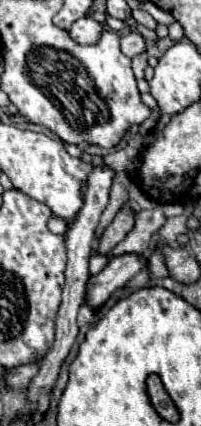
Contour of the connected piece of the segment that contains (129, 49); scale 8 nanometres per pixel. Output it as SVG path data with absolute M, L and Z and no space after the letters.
M129 32L125 36L121 36L121 52L129 58L133 58L135 54L145 52L145 40L141 34L137 32Z

